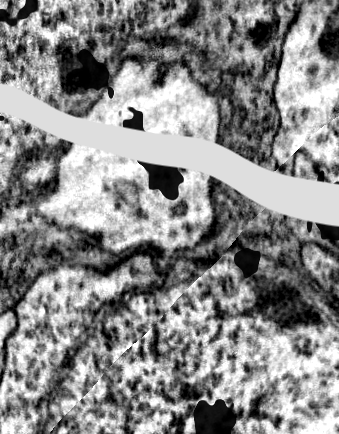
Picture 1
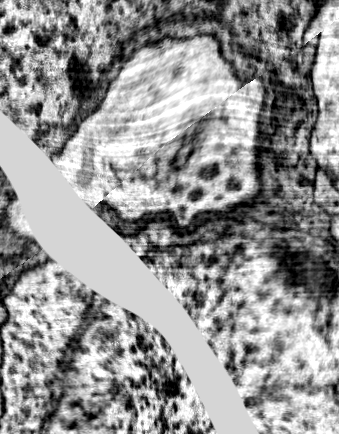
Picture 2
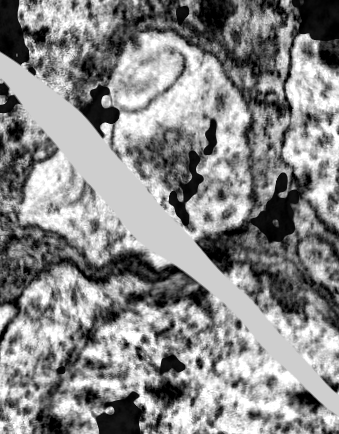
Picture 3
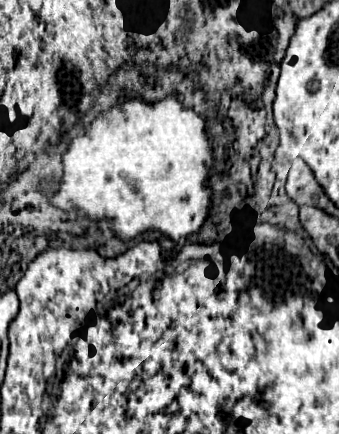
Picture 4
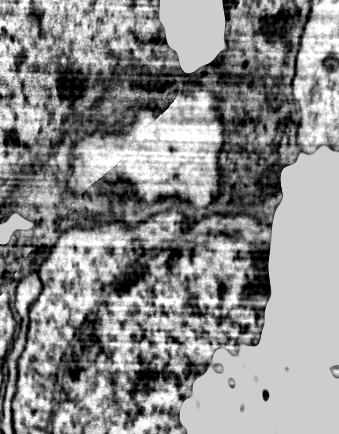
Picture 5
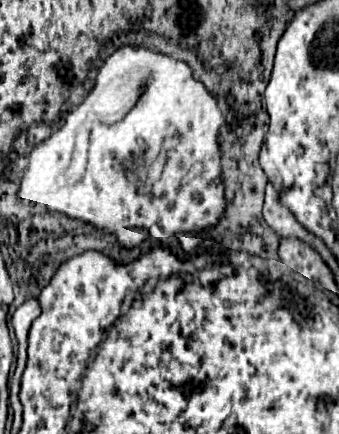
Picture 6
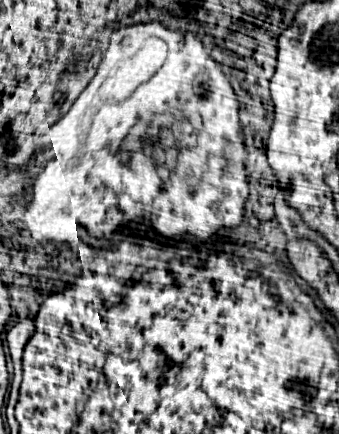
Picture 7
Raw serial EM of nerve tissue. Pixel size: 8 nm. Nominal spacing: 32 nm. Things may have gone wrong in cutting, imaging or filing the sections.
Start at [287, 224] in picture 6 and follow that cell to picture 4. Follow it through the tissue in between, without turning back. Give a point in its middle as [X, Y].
[303, 189]

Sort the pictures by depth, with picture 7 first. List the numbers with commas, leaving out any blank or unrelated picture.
7, 3, 6, 2, 1, 4, 5

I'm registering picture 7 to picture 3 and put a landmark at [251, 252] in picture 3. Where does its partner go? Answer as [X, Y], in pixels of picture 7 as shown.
[240, 243]

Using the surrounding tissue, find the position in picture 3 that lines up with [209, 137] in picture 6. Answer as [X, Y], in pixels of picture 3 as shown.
[232, 135]

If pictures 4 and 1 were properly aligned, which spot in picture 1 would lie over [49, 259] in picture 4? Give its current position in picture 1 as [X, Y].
[49, 276]

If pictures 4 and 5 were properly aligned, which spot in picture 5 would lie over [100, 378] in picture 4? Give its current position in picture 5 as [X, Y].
[121, 352]

